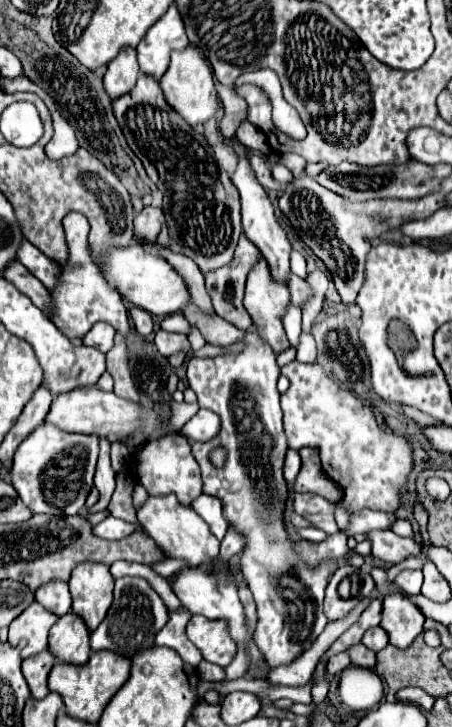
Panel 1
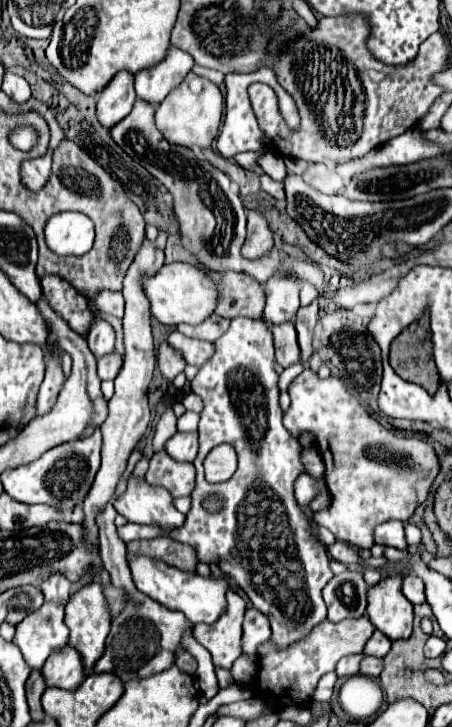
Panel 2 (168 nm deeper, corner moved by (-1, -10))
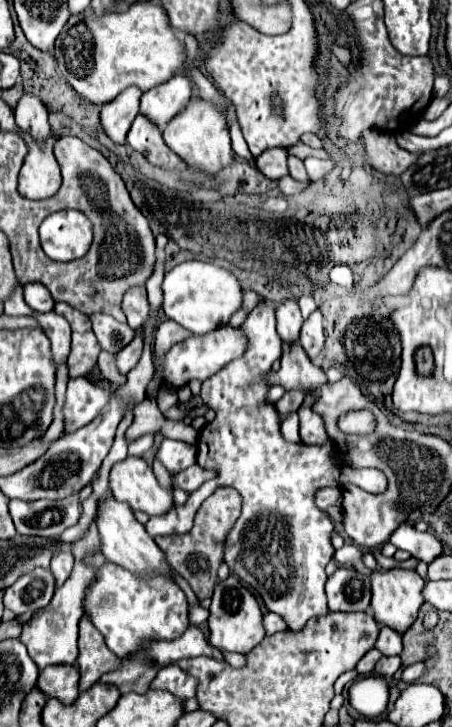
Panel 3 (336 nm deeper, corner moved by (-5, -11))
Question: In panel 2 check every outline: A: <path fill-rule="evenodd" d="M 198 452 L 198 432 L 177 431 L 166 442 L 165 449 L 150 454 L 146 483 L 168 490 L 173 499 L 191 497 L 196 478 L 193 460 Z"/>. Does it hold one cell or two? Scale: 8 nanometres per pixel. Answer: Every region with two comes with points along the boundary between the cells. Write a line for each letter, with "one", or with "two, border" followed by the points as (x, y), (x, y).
A: two, border (165, 449), (171, 457), (192, 462)

